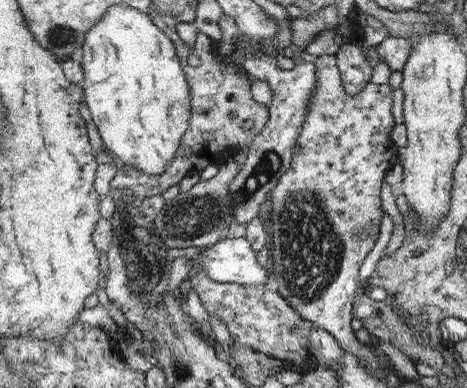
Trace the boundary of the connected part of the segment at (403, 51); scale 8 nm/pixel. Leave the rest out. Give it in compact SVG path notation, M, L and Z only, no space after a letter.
M386 37L377 45L366 47L363 54L369 60L371 66L378 66L384 61L390 70L401 71L413 49L413 37L396 38Z

